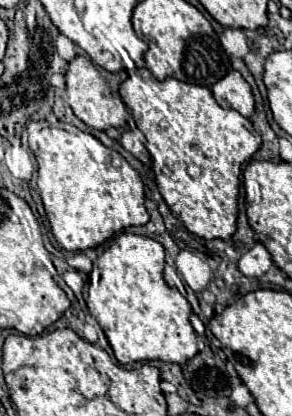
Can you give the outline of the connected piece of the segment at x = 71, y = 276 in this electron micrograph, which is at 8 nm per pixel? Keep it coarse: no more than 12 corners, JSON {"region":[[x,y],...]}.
{"region":[[70,269],[63,275],[65,283],[85,307],[82,290],[85,284],[81,274]]}

